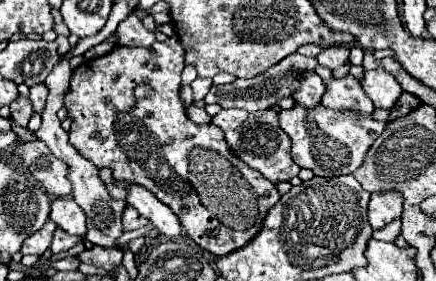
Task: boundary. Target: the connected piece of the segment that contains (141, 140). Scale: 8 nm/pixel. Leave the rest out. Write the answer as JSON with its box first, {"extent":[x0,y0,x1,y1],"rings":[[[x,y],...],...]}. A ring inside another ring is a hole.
{"extent":[63,35,281,257],"rings":[[[173,35],[147,49],[117,45],[111,53],[81,63],[74,69],[63,101],[71,119],[69,141],[97,169],[111,169],[117,187],[125,191],[129,185],[149,189],[173,209],[185,233],[201,249],[221,257],[241,249],[257,235],[265,213],[281,195],[271,181],[227,149],[221,129],[189,121],[179,97],[184,54]],[[141,81],[147,81],[155,93],[137,101],[133,89]],[[195,153],[209,155],[207,163],[197,163]]]}

